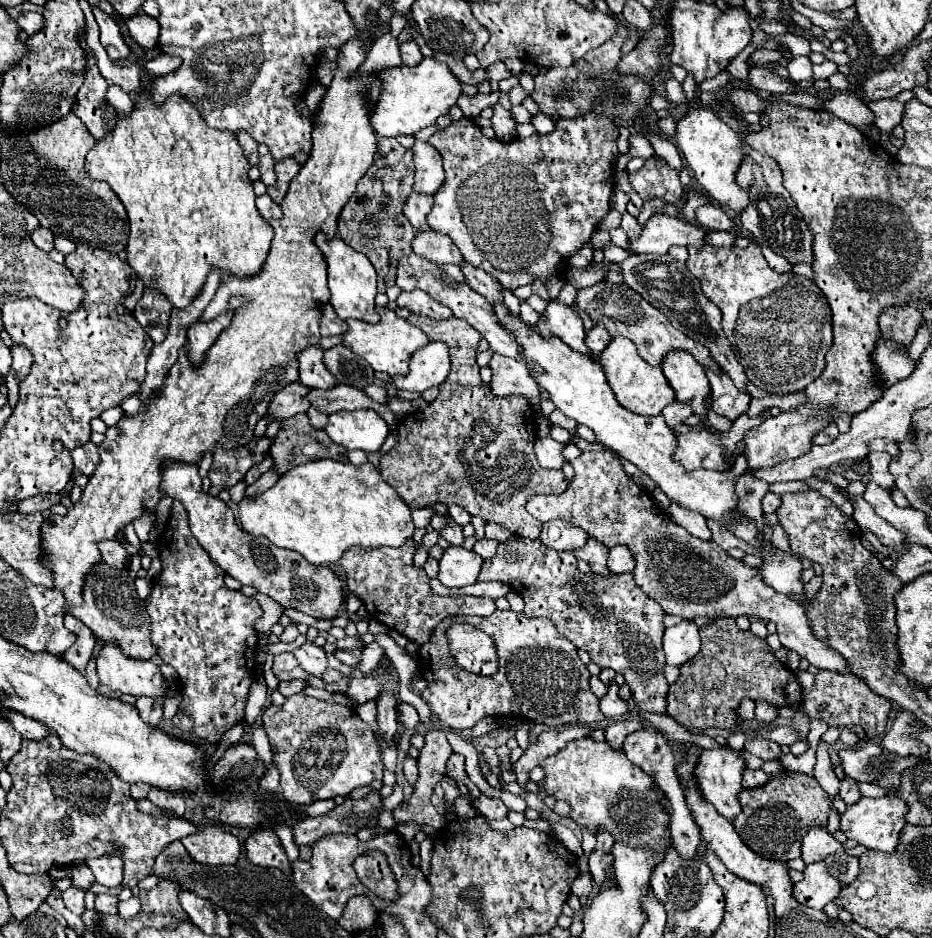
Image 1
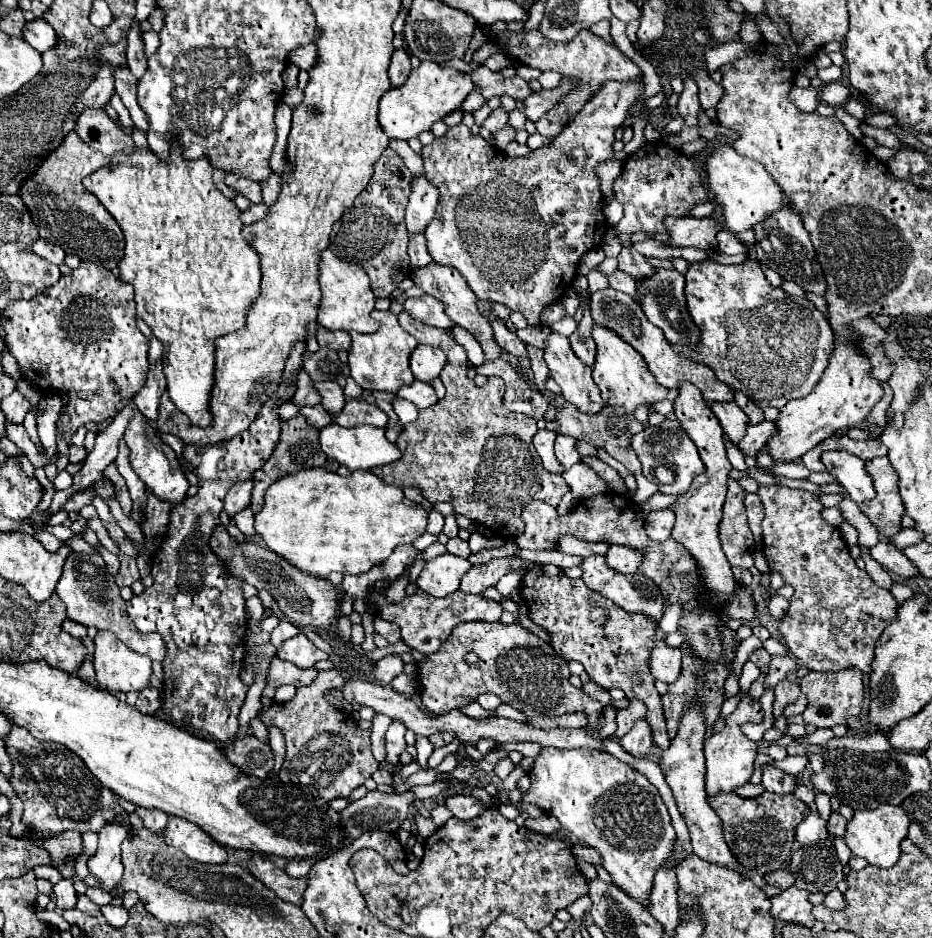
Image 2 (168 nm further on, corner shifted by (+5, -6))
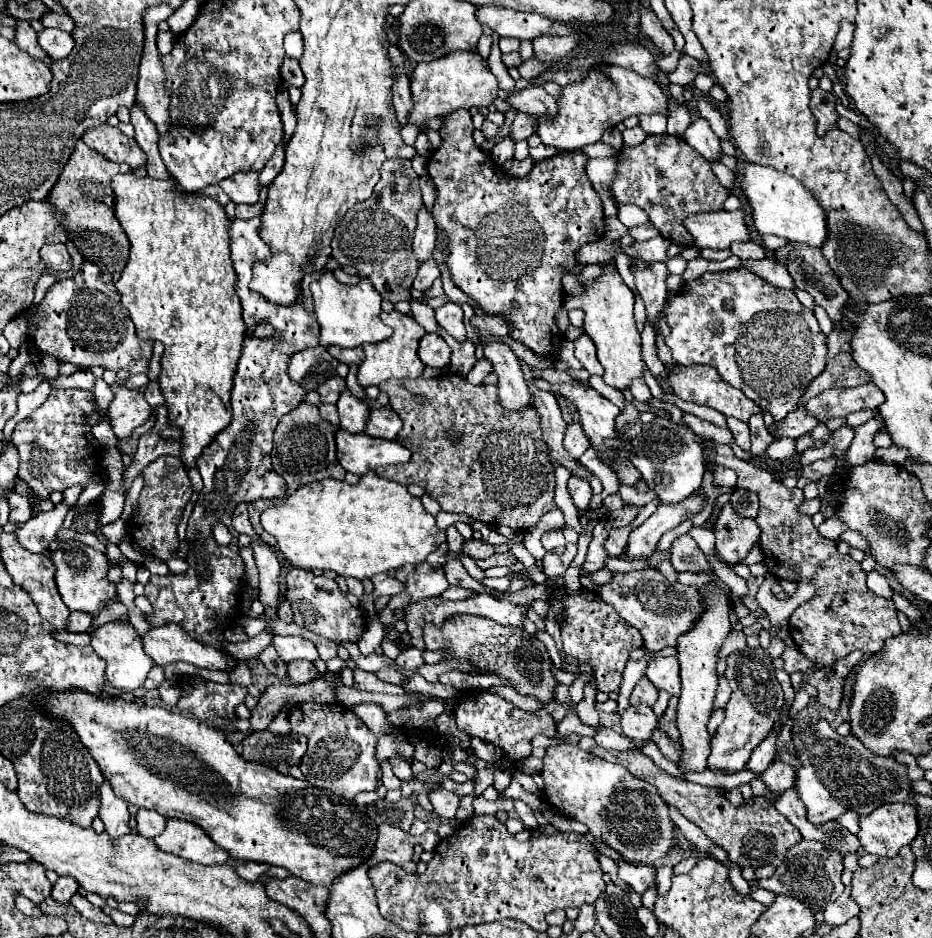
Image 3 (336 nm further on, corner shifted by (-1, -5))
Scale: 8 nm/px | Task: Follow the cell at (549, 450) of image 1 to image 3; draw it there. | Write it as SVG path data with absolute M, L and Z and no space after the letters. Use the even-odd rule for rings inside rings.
M574 413L574 423L568 425L566 437L564 437L564 449L568 449L570 457L580 459L582 453L588 449L588 437L584 435L584 431L580 429L580 423L576 421L576 413Z

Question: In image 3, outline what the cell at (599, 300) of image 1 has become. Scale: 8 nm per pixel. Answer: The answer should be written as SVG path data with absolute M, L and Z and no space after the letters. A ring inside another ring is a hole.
M666 365L666 375L664 375L664 381L672 387L672 391L684 399L684 401L694 401L698 405L708 405L708 407L714 407L716 411L724 413L726 417L736 417L740 421L748 421L754 413L760 413L762 409L752 403L740 389L734 389L732 385L724 383L720 379L720 375L716 373L714 367L708 367L708 365L694 365L694 367L684 367L684 365Z

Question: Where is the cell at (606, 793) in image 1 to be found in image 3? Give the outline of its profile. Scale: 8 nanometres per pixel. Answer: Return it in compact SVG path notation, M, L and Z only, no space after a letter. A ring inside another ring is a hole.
M560 745L546 751L542 779L542 795L548 805L584 823L596 841L612 847L624 861L654 865L672 851L676 825L670 819L668 805L654 785L634 777L622 765L592 757L580 747Z

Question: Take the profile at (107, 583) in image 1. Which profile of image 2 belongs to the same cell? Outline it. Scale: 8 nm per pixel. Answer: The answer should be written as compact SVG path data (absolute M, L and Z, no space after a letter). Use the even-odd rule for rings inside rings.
M70 550L64 568L62 568L62 576L58 580L56 586L56 594L58 598L66 604L66 616L74 622L80 622L84 626L96 626L96 628L104 628L114 632L130 650L138 652L138 654L146 654L152 660L162 662L166 658L166 644L164 638L156 632L152 634L142 634L134 628L134 624L128 618L126 612L126 602L120 596L120 588L114 582L114 576L106 570L106 564L102 560L100 554L84 554L84 552L76 552Z

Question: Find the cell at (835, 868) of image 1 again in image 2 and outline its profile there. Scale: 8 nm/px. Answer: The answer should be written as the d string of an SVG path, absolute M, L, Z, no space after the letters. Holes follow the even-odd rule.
M834 812L828 820L828 840L826 842L794 848L788 868L792 870L792 874L796 874L794 884L800 890L826 894L826 892L832 892L836 884L844 878L842 866L838 862L836 848L834 848L834 840L838 836L844 836L844 828L846 828L846 818Z

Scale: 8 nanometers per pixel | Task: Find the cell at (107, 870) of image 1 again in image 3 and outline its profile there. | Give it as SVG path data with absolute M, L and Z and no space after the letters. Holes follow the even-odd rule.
M108 781L100 787L100 801L102 801L100 819L106 825L106 833L112 839L118 839L120 835L126 835L130 831L130 825L128 825L128 803L114 795L114 791L112 791Z

